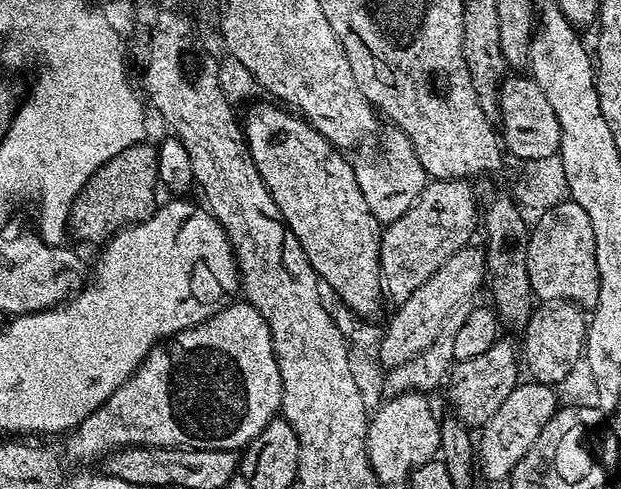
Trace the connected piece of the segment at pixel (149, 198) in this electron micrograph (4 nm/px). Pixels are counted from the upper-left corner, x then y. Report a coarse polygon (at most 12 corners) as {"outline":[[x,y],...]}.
{"outline":[[156,145],[126,147],[82,187],[68,216],[103,243],[152,214]]}

